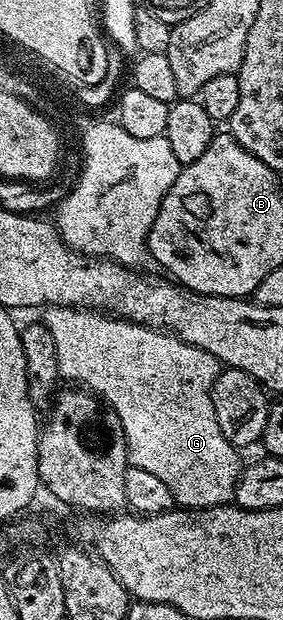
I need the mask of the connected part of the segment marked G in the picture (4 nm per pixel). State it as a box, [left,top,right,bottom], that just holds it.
[43,305,243,509]

